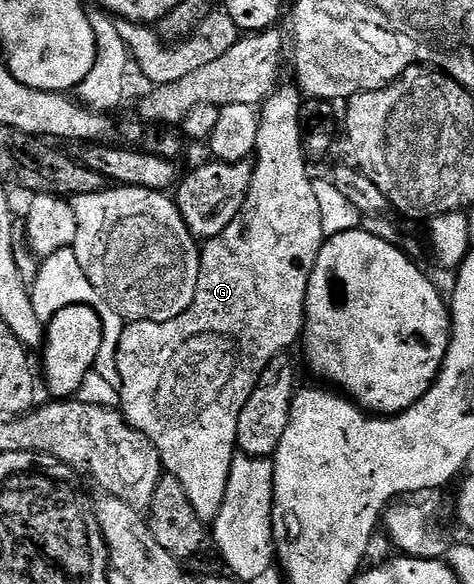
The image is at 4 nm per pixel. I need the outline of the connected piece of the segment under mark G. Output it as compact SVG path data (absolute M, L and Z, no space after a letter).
M285 84L278 85L277 89L261 103L259 107L259 117L261 123L259 124L259 136L257 137L257 149L255 151L255 161L253 162L253 175L251 176L251 184L249 185L249 191L245 197L245 203L243 208L239 212L239 216L235 216L235 220L231 220L231 224L227 224L227 228L219 236L208 239L200 247L201 251L201 267L199 268L199 284L197 285L197 291L195 292L195 300L187 308L187 312L183 312L179 316L175 316L175 320L167 320L166 322L131 322L126 325L123 333L116 335L115 342L117 342L117 378L119 383L119 389L121 392L121 404L120 411L125 415L125 418L132 424L139 432L143 432L147 436L147 440L151 440L151 444L155 444L155 448L159 452L161 457L161 465L164 473L175 476L175 480L179 480L179 484L183 484L183 492L187 492L187 500L191 500L191 508L195 508L195 512L199 512L199 516L207 524L212 524L214 520L219 516L219 508L223 508L223 496L227 496L227 480L229 479L229 473L231 472L231 464L235 457L235 451L237 450L237 429L239 428L239 412L243 412L243 404L247 404L247 400L251 396L251 392L255 392L255 388L259 384L259 376L263 376L263 372L267 368L267 364L271 364L271 360L282 357L293 345L298 345L299 339L302 337L303 329L305 327L305 300L307 298L307 284L309 283L309 277L311 272L315 268L315 260L319 256L321 247L325 245L325 233L323 232L323 216L319 216L319 200L315 200L315 188L313 187L314 179L309 178L310 167L307 165L307 159L305 156L305 149L301 146L301 135L303 133L303 113L301 114L301 102L303 103L303 95L296 85Z

